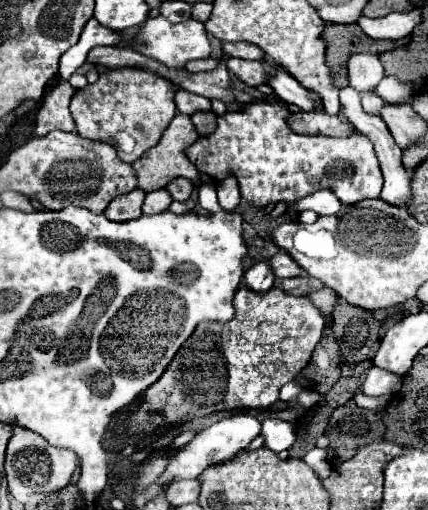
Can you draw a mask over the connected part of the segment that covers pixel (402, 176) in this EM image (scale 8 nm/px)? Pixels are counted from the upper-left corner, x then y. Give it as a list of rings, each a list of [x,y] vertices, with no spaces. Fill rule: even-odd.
[[[343,87],[341,89],[341,109],[345,113],[345,117],[349,119],[349,123],[371,137],[373,145],[375,145],[375,151],[377,151],[377,157],[379,157],[379,163],[381,163],[381,171],[383,171],[383,177],[385,177],[385,185],[383,185],[383,191],[381,191],[381,199],[391,203],[391,205],[407,205],[409,199],[411,199],[411,173],[405,171],[403,163],[401,163],[401,155],[403,155],[403,149],[395,143],[395,139],[391,137],[391,131],[387,129],[387,125],[383,123],[381,117],[377,115],[369,115],[369,113],[363,113],[361,109],[361,95],[351,89],[351,87]]]

